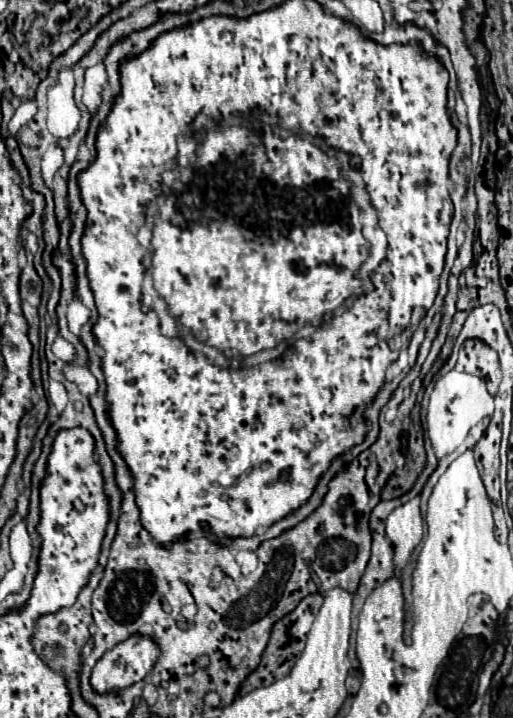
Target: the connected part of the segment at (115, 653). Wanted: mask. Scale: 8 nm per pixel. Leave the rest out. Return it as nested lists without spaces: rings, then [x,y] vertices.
[[[135,634],[117,644],[101,656],[91,674],[91,686],[97,692],[109,692],[115,688],[127,688],[143,680],[155,660],[159,658],[159,646],[145,634]]]

